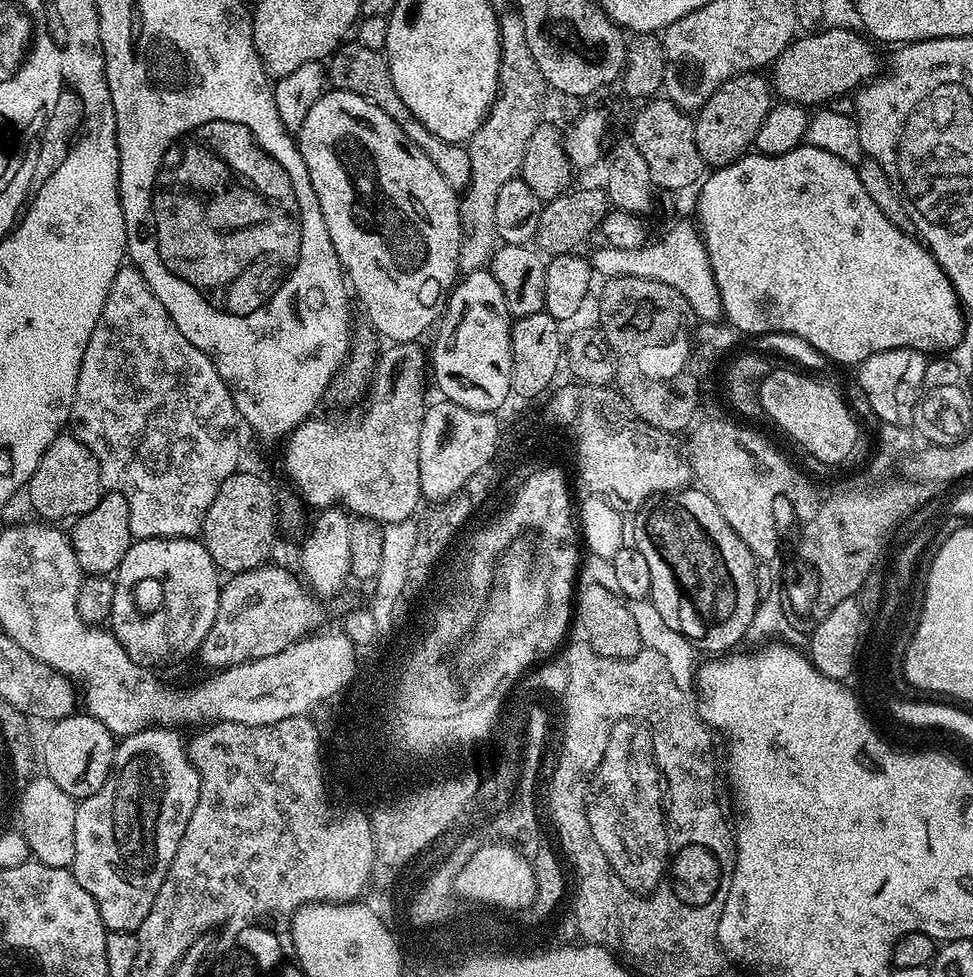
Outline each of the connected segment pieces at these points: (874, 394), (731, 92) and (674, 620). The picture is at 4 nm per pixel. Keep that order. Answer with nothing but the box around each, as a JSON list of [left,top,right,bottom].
[[855,348,928,425],[695,71,774,169],[630,486,758,653]]

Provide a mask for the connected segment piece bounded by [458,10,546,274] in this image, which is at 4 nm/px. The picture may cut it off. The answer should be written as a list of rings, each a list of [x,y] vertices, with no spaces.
[[[501,11],[500,22],[500,82],[496,100],[488,117],[466,147],[470,156],[470,178],[460,196],[460,245],[458,266],[461,273],[481,271],[491,261],[498,244],[494,226],[494,206],[506,182],[517,179],[531,134],[542,121],[546,85],[530,46],[526,46],[526,26],[522,26],[519,12]]]

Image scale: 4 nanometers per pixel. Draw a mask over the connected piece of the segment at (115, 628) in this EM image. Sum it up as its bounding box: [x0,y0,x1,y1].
[110,538,222,670]

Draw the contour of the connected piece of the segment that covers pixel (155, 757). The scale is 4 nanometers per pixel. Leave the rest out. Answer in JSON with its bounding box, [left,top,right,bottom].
[70,726,200,932]

